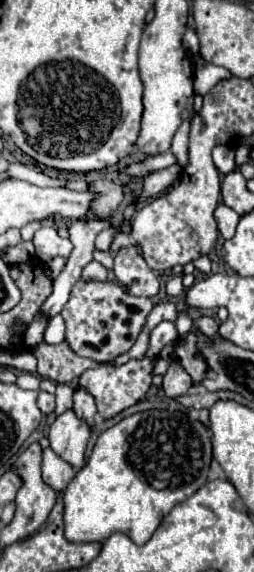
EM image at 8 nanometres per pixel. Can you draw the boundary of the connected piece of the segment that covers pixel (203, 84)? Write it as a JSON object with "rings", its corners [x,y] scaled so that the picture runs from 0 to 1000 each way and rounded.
{"rings":[[[803,110],[795,117],[772,121],[764,128],[764,156],[772,163],[803,166],[811,159],[827,159],[866,138],[898,138],[906,124],[882,121],[882,117],[850,117],[835,110]]]}

